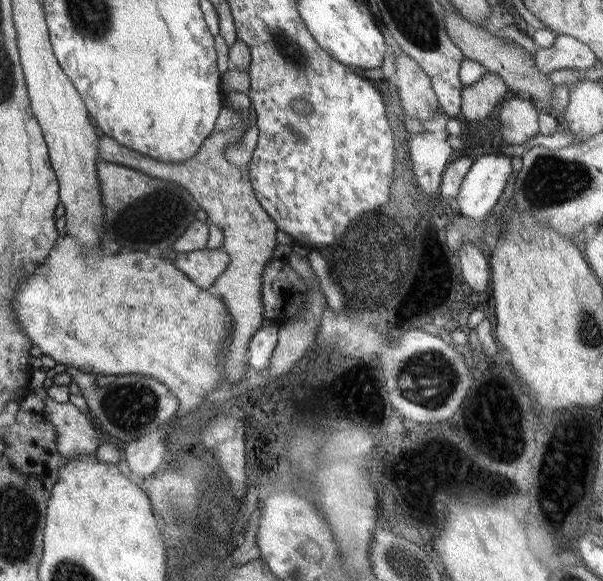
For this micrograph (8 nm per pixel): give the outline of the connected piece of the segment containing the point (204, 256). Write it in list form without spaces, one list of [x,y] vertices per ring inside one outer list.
[[[202,249],[179,254],[175,263],[198,288],[212,290],[213,284],[224,274],[231,256],[220,249]]]

